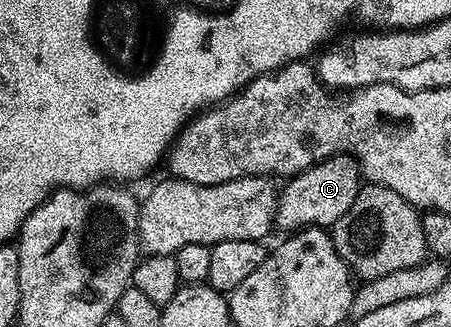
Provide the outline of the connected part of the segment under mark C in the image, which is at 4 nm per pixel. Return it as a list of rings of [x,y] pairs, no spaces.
[[[336,153],[333,157],[311,165],[306,171],[296,174],[279,190],[276,203],[275,228],[284,231],[299,231],[313,227],[331,227],[350,211],[358,191],[362,188],[360,168],[350,153]]]

